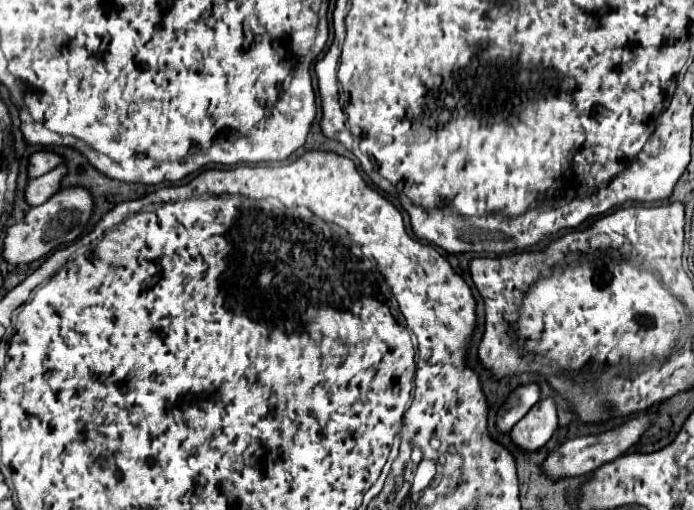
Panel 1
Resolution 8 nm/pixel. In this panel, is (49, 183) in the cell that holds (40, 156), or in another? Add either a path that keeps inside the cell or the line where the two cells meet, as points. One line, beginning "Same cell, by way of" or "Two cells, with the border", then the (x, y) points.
Two cells, with the border (30, 179), (34, 179), (40, 177), (41, 175), (45, 175), (45, 173), (48, 173), (49, 171), (56, 169), (60, 164), (62, 164)

